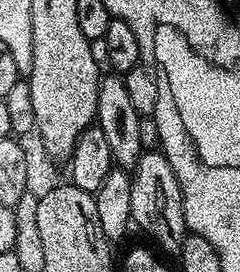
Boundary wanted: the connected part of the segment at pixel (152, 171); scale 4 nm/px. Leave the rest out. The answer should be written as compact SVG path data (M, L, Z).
M160 151L142 152L139 163L131 170L131 221L149 237L154 237L167 252L173 255L180 254L187 236L185 216L183 215L183 199L179 179Z

